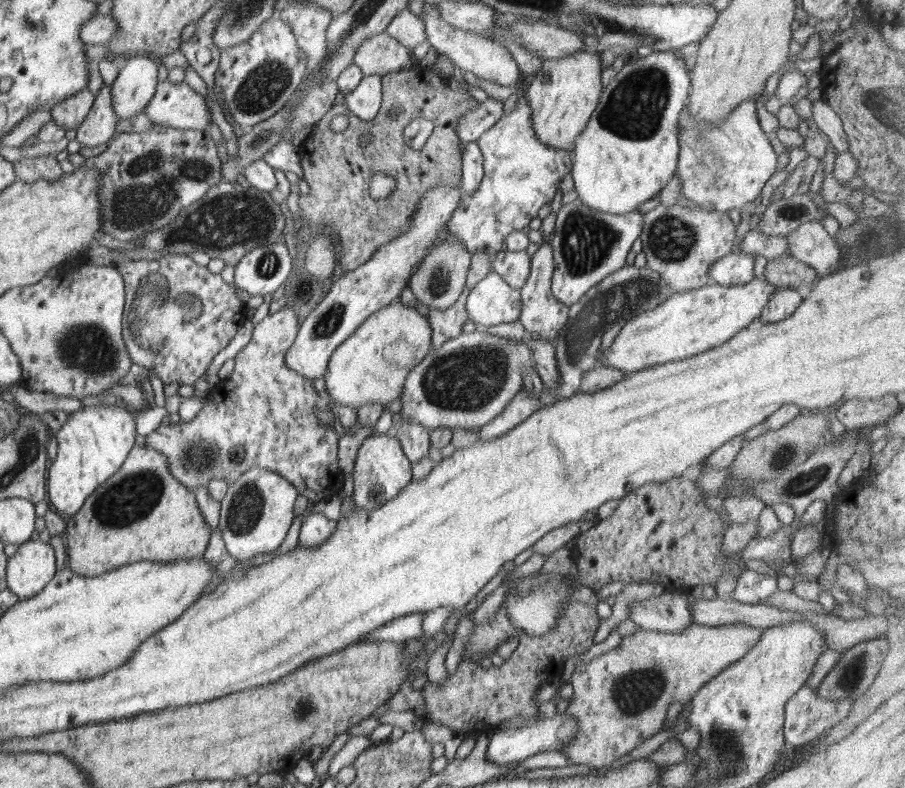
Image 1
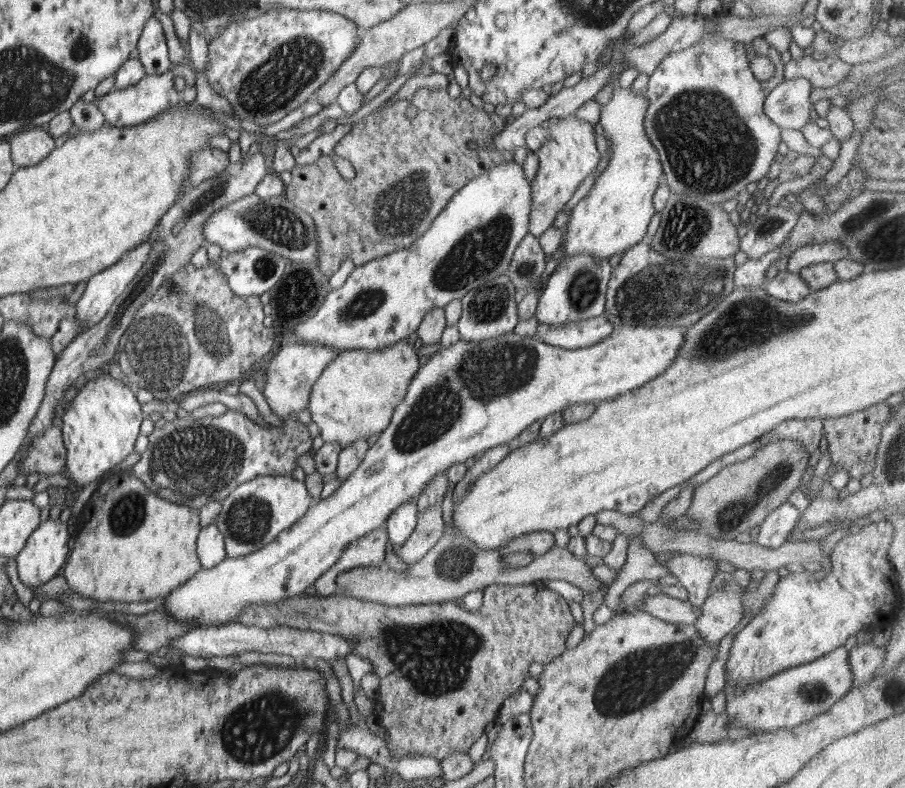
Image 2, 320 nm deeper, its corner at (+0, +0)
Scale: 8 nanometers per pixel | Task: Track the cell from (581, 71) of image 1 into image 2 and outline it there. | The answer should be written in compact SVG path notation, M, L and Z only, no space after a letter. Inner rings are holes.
M575 113L559 118L558 123L549 124L547 141L537 150L539 167L531 183L532 206L529 214L528 232L540 238L552 227L556 214L563 210L576 188L598 169L600 155L596 147L599 141L594 135L594 126L576 119Z

